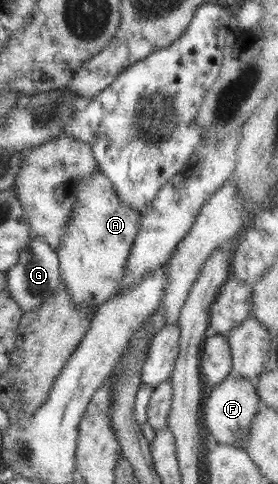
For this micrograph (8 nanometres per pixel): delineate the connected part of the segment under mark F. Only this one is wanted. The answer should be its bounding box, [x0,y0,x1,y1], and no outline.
[202,372,261,448]

